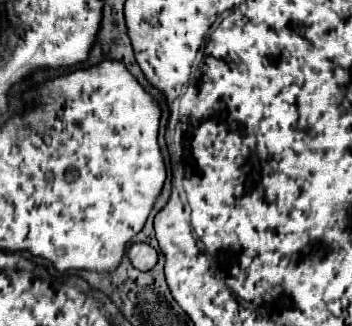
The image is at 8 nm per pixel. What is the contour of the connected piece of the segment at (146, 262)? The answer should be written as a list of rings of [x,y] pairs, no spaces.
[[[134,242],[128,248],[128,258],[130,258],[134,268],[150,270],[156,264],[156,260],[158,260],[158,252],[146,242]]]

